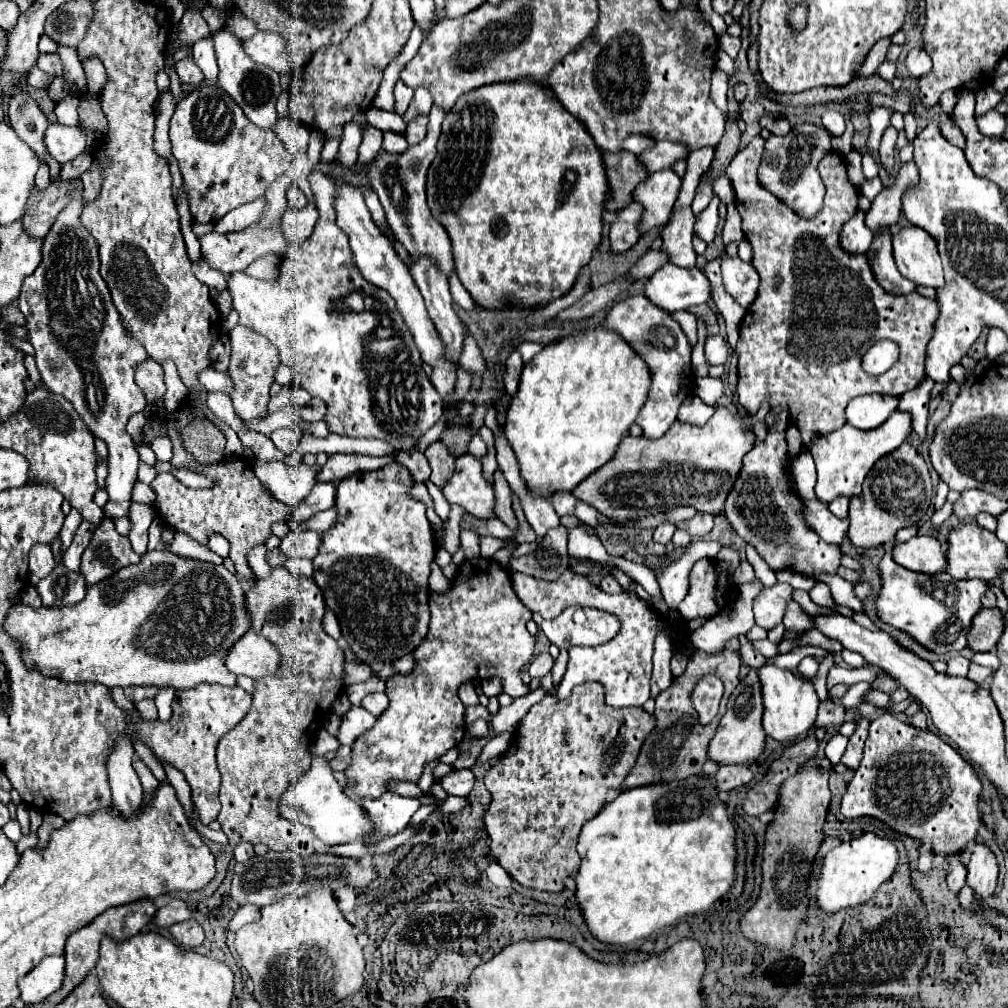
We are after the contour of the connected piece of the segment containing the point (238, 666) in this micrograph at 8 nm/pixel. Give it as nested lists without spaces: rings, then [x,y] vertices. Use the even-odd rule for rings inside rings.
[[[250,631],[228,649],[224,665],[234,675],[246,675],[252,679],[262,679],[276,673],[280,663],[280,653],[258,633]]]

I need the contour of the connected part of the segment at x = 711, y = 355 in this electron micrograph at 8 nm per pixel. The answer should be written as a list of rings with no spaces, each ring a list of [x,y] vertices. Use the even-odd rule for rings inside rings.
[[[716,335],[716,337],[708,337],[704,341],[704,357],[708,365],[722,365],[728,359],[728,343]]]

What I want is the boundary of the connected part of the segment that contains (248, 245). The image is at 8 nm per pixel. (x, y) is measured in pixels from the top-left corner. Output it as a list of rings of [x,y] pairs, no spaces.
[[[280,223],[274,229],[260,229],[260,227],[256,229],[256,225],[250,225],[244,231],[226,233],[226,235],[220,235],[220,233],[212,231],[204,237],[198,237],[198,241],[200,241],[200,247],[202,247],[204,261],[212,269],[222,271],[224,275],[230,275],[234,271],[244,271],[252,261],[256,261],[258,257],[262,257],[266,253],[276,253],[276,255],[286,253],[286,241],[282,237],[282,225]]]

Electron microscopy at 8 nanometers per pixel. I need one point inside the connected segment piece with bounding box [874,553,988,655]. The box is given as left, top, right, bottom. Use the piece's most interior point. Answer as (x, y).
(936, 611)

